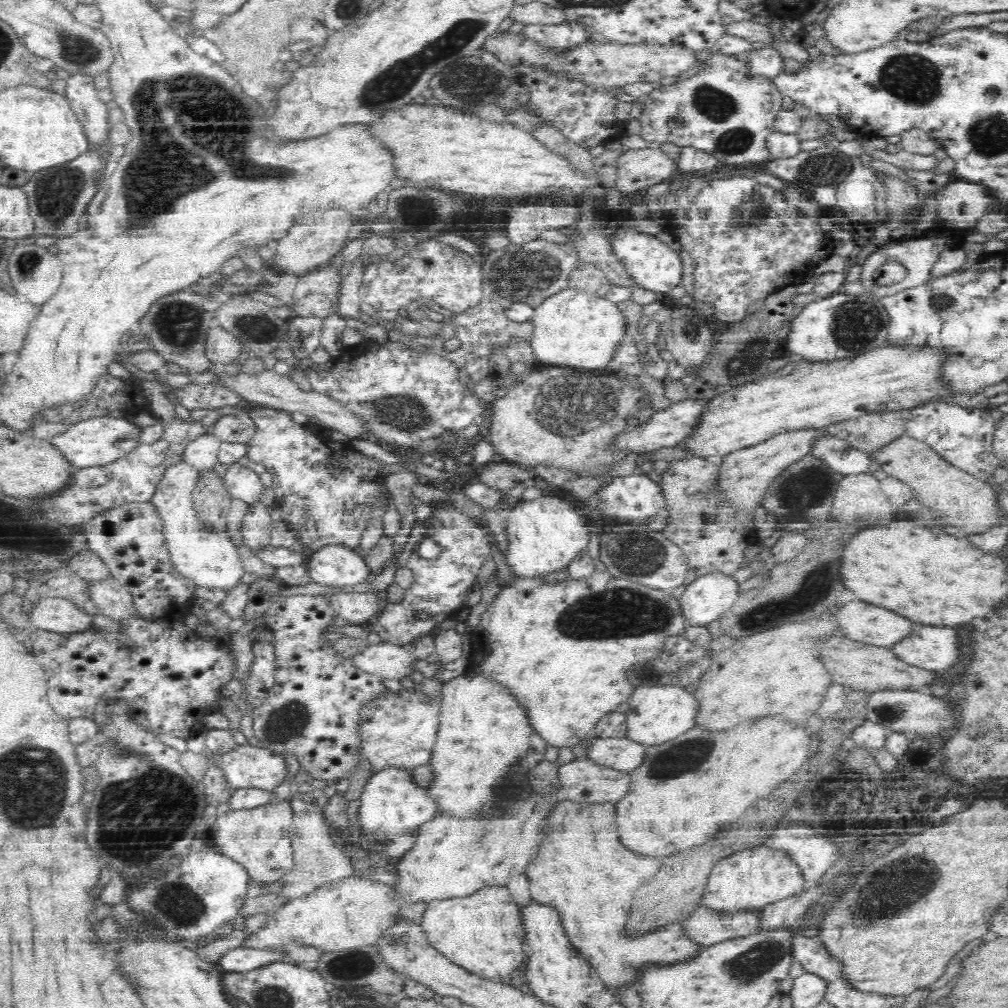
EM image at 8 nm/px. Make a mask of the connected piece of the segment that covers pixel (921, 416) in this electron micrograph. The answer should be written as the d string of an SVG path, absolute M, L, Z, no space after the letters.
M936 402L936 404L928 404L924 408L916 408L910 414L912 414L912 418L906 423L905 435L925 442L936 454L939 454L950 464L987 482L992 479L994 472L1000 468L1001 464L993 451L993 428L997 418L993 410L982 412L978 408L962 408L962 406L950 404L950 402Z

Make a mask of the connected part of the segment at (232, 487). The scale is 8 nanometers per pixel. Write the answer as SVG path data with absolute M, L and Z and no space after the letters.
M235 462L221 467L219 472L225 489L232 499L242 500L248 504L259 501L264 492L264 484L260 475L254 470L240 462Z

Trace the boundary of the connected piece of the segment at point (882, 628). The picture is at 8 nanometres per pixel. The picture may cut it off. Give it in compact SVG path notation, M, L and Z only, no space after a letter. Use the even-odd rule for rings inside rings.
M866 602L846 604L840 610L840 624L854 640L891 649L908 640L916 630L924 628L922 624L916 624L906 616Z

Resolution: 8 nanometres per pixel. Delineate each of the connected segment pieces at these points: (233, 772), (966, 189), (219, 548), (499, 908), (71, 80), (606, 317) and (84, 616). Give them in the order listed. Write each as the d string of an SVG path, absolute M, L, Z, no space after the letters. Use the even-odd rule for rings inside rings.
M255 742L217 758L232 790L249 786L274 789L290 778L290 768L286 766L284 756Z
M951 177L934 199L934 213L943 222L954 222L961 228L974 230L978 218L992 208L991 201L992 196L982 183Z
M186 463L171 466L160 481L151 502L162 513L166 544L180 576L200 588L229 591L240 584L246 569L237 546L232 544L231 536L219 527L213 527L203 516L194 518L192 497L198 480L199 474Z
M486 886L468 896L430 900L421 929L434 948L484 978L506 976L524 958L524 924L520 924L520 912L510 892L500 886Z
M70 73L66 82L60 82L61 91L66 92L74 112L79 116L90 145L97 145L108 135L108 110L99 99L99 91L94 84L92 73ZM66 86L66 88L64 88Z
M571 287L540 304L533 312L532 322L535 334L530 344L537 365L608 369L624 339L633 335L618 303L595 292Z
M64 597L46 598L38 602L34 605L30 618L33 629L66 635L96 628L91 614Z

